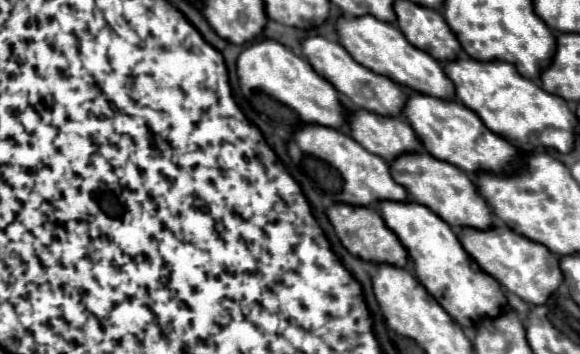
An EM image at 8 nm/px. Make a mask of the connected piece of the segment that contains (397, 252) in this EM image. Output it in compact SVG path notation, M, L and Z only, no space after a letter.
M335 204L335 206L329 206L325 210L329 222L333 224L335 228L335 234L337 238L341 240L341 244L357 258L365 260L365 262L373 262L373 264L379 264L379 262L387 262L387 264L393 264L393 266L409 266L409 260L407 260L407 250L403 248L403 244L399 242L399 238L387 230L387 224L383 222L381 214L375 210L375 208L367 208L367 206L347 206L347 204Z

